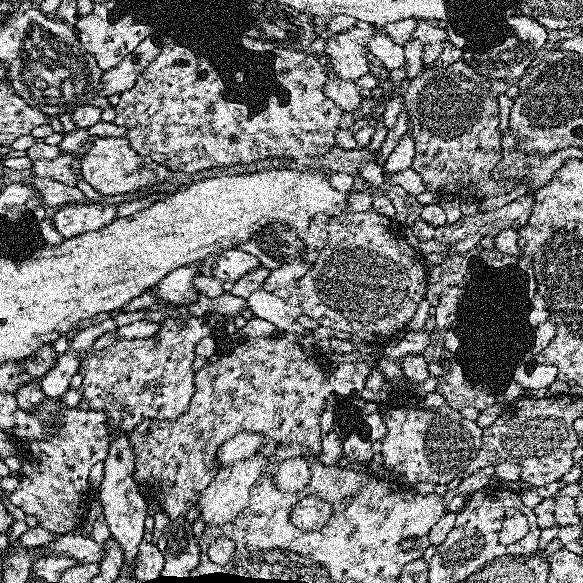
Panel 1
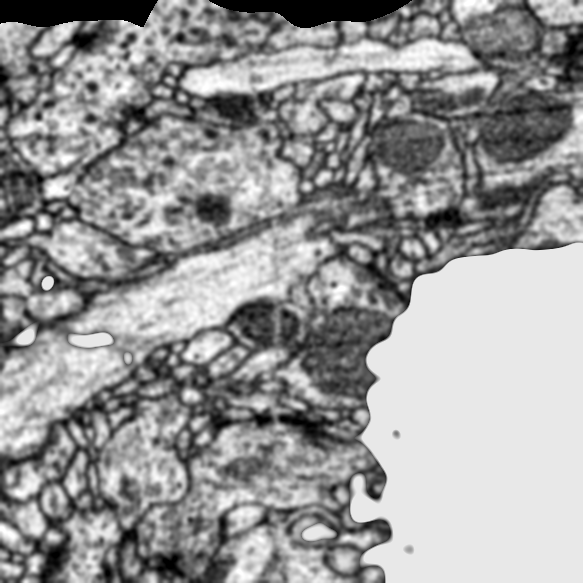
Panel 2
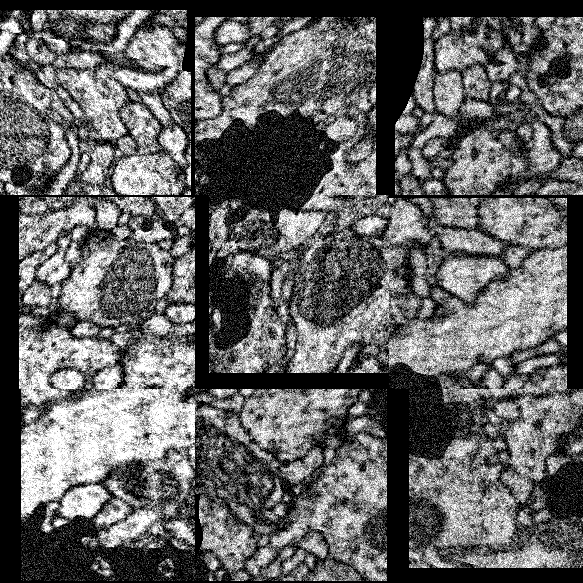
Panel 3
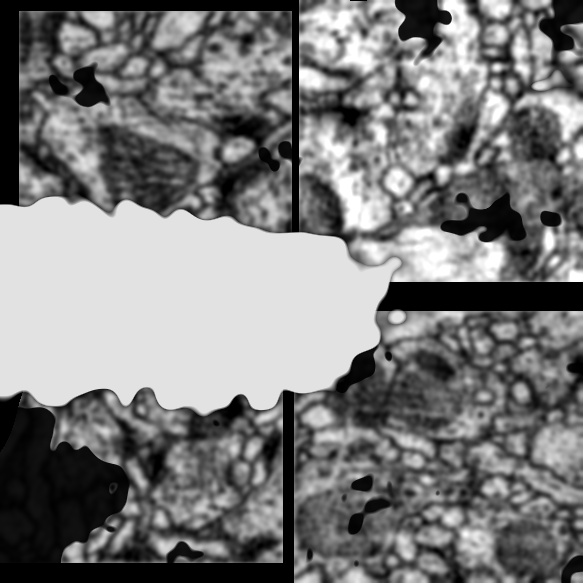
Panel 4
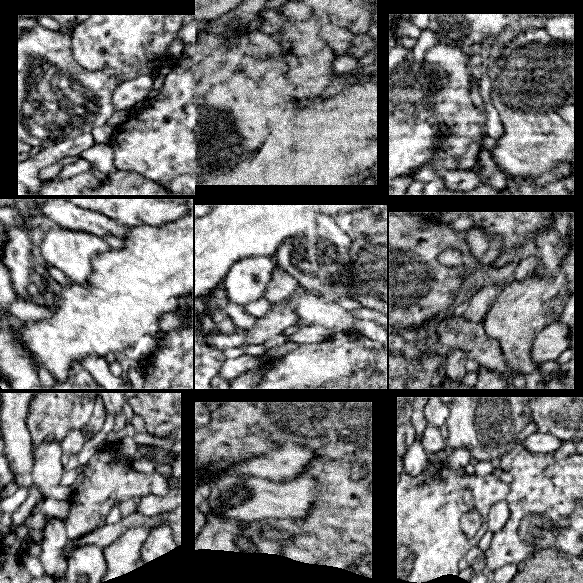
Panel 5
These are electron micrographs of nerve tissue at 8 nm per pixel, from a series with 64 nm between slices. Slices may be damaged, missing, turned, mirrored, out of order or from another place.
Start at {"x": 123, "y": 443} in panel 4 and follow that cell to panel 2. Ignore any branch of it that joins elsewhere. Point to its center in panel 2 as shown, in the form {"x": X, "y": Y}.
{"x": 18, "y": 483}

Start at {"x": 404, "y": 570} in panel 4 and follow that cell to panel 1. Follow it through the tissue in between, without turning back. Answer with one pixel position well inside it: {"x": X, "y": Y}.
{"x": 331, "y": 451}

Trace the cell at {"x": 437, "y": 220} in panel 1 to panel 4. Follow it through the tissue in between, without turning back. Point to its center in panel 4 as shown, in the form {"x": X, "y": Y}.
{"x": 504, "y": 331}

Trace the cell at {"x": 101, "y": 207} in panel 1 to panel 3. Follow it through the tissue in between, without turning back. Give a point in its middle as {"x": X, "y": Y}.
{"x": 463, "y": 276}

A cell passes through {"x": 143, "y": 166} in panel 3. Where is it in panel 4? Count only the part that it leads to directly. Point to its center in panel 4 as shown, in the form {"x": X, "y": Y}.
{"x": 564, "y": 448}

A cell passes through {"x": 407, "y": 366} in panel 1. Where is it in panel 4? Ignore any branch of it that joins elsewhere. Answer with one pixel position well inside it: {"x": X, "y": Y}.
{"x": 497, "y": 488}

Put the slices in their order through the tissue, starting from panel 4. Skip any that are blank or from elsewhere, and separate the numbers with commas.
4, 5, 3, 2, 1

